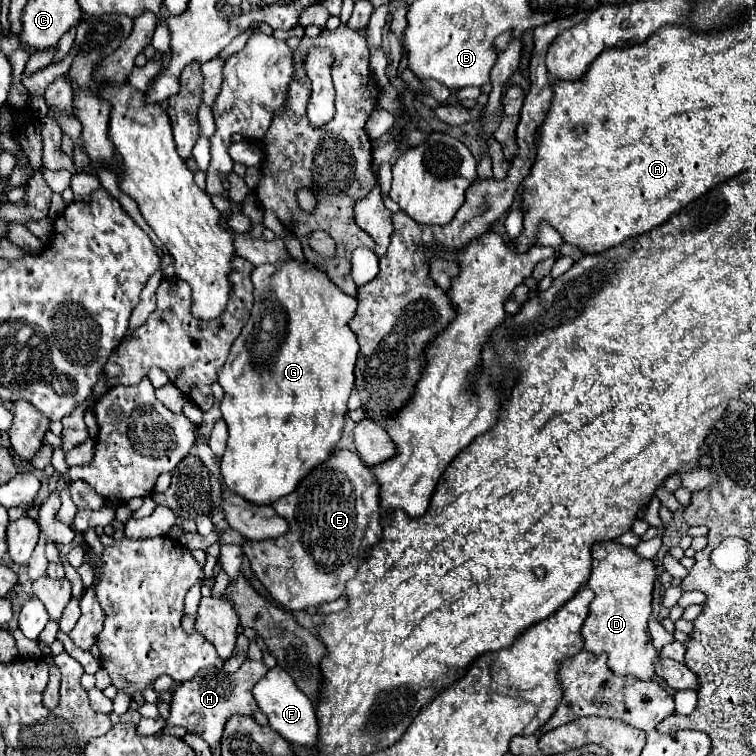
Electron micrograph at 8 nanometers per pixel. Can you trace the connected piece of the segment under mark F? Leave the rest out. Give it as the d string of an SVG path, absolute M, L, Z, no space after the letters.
M273 667L267 671L267 675L253 687L253 695L255 701L259 705L259 709L267 715L269 725L289 743L301 745L301 747L315 747L319 741L319 721L317 721L317 713L313 703L309 701L309 697L305 697L305 693L301 693L295 685L295 681L281 669L281 667Z

